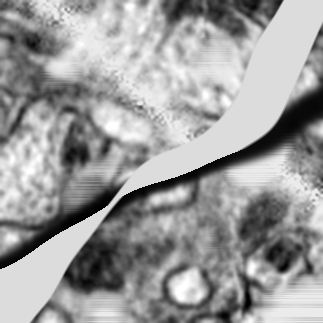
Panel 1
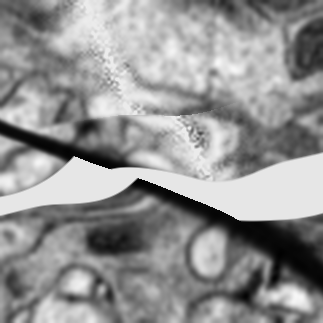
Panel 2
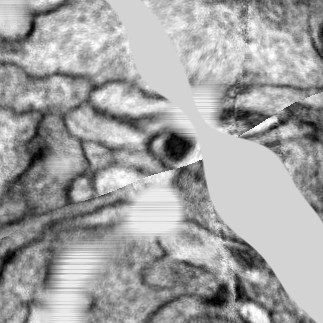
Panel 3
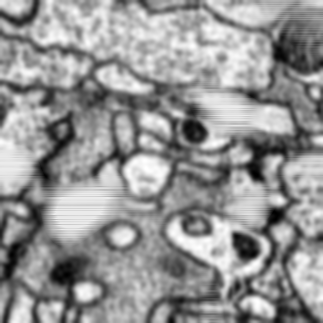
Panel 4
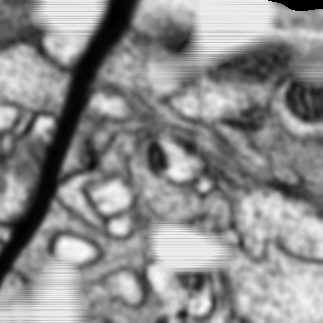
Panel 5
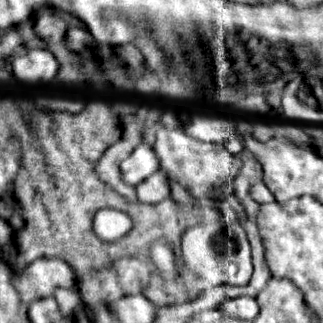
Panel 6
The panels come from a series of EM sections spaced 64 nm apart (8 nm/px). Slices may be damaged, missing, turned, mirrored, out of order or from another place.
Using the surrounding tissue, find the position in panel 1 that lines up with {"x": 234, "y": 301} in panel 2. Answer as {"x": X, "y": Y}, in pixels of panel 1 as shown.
{"x": 217, "y": 322}

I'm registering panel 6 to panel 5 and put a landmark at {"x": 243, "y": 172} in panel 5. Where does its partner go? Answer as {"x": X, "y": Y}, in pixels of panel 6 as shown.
{"x": 272, "y": 136}

